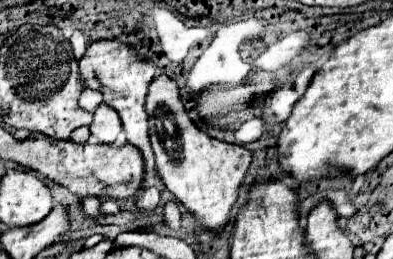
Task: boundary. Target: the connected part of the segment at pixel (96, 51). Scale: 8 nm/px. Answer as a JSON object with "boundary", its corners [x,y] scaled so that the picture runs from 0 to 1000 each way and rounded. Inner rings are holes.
{"boundary":[[[293,151],[247,158],[221,181],[221,205],[201,236],[201,290],[211,297],[211,344],[237,344],[237,351],[262,359],[262,398],[288,413],[308,452],[323,552],[344,560],[359,583],[359,598],[369,614],[369,683],[359,707],[359,737],[344,761],[344,792],[374,822],[394,815],[399,792],[410,784],[410,722],[405,722],[405,691],[394,676],[389,583],[384,583],[384,552],[379,552],[379,475],[374,475],[379,452],[369,429],[369,375],[374,375],[379,320],[405,290],[394,243],[384,228],[359,236],[344,212],[344,189],[313,174]]]}

